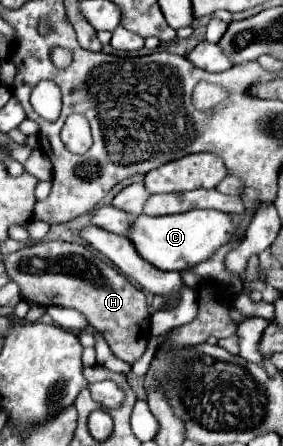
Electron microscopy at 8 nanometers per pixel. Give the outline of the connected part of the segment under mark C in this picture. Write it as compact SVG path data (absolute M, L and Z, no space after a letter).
M190 210L170 216L146 216L140 214L130 230L128 240L134 244L140 258L160 270L186 270L206 260L214 250L224 246L234 234L234 226L228 214L218 210Z

